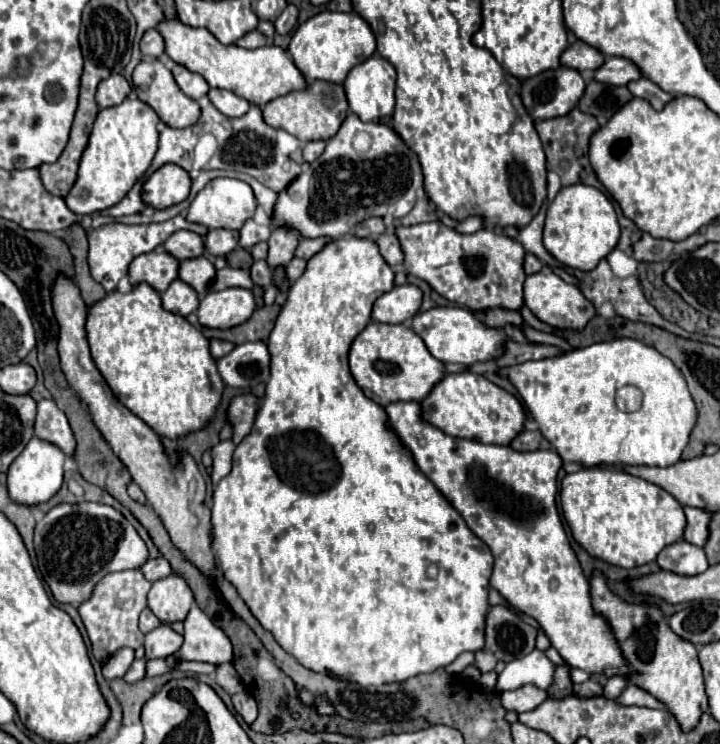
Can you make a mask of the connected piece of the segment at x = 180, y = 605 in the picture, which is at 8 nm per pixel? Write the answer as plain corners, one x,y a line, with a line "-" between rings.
171,573
165,579
153,583
149,591
149,609
159,617
161,623
185,621
191,605
195,603
193,593
183,577

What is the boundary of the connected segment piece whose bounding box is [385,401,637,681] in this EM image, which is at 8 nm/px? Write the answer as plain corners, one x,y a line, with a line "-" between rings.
415,401
389,403
385,413
387,427
413,455
421,473
461,513
475,537
491,549
495,559
491,587
543,627
565,663
589,675
603,673
607,679
623,677
629,681
637,671
623,657
609,621
593,611
589,581
575,559
569,539
565,539
555,505
561,457
551,449
519,453
511,447
445,435
421,417
421,405

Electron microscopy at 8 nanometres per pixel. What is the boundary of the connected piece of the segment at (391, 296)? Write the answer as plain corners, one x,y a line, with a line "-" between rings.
409,283
395,285
391,291
383,293
375,301
371,319
381,321
381,323
393,323
393,325
403,323
419,311
421,299
423,299
423,293
419,287
409,285

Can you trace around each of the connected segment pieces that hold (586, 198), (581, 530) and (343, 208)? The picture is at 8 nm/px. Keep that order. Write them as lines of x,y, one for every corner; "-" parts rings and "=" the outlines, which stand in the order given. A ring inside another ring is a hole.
581,183
573,187
563,187
547,207
543,243
545,249
567,267
581,271
595,269
597,263
617,247
617,239
619,239
617,213
611,201
605,197
605,193
601,193
595,187
=
583,467
561,481
561,509
573,539
593,557
625,569
655,561
659,551
681,539
685,513
671,493
641,477
609,467
=
349,113
339,133
327,141
323,155
279,193
271,225
297,227
301,237
307,239
337,239
371,217
407,215
417,201
419,187
423,187
421,163
405,141
389,125
375,121
363,123
355,113
-
365,129
371,135
371,147
365,153
357,153
351,141
355,133

